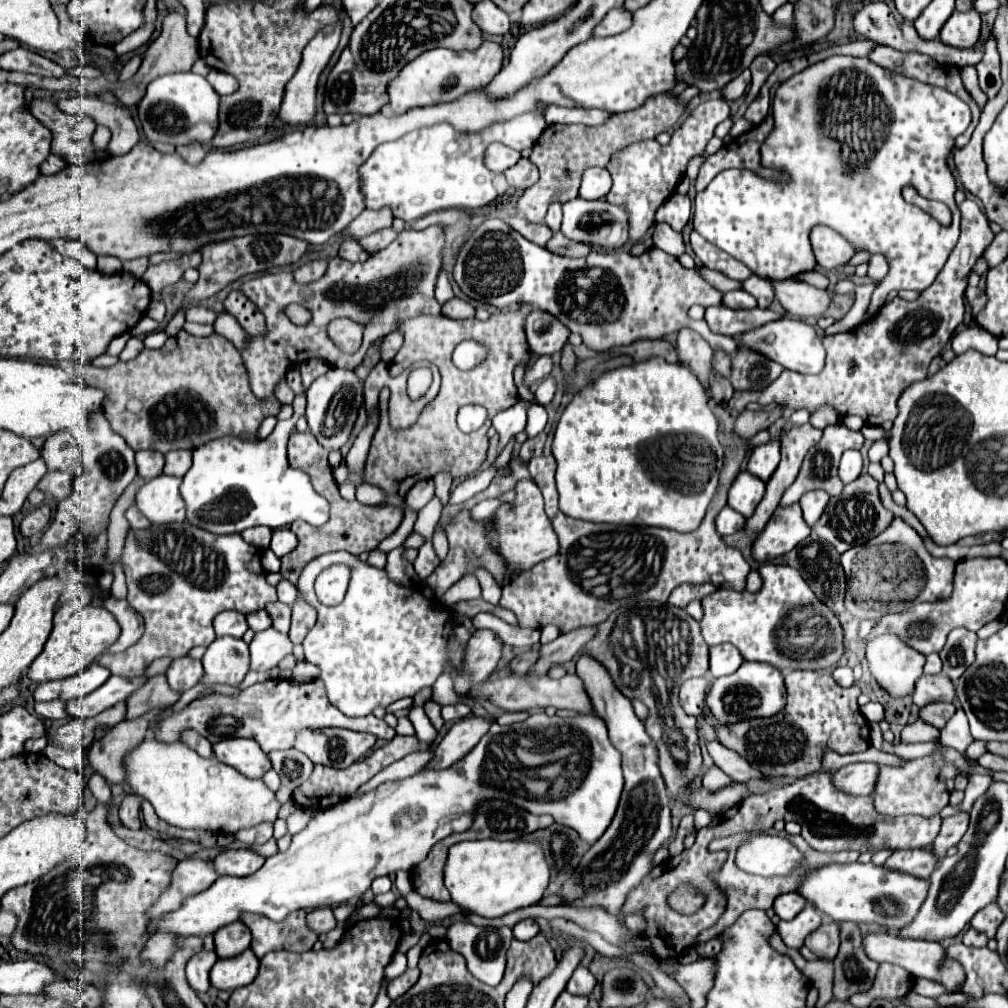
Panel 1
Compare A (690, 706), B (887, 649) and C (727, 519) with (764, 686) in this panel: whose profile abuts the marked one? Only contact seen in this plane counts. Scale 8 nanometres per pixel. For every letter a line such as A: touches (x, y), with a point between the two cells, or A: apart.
A: touches (708, 690)
B: apart
C: apart

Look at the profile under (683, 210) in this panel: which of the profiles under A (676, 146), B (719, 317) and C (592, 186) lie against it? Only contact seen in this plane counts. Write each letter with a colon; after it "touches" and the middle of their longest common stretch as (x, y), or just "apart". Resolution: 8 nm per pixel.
A: touches (661, 205)
B: apart
C: apart

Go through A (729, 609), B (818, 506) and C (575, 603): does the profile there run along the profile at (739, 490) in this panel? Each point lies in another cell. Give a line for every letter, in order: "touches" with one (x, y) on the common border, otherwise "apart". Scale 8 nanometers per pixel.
A: apart
B: apart
C: touches (729, 488)

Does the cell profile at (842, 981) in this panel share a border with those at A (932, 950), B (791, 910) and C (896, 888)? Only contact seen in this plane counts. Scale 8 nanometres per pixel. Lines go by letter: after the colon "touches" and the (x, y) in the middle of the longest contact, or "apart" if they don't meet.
A: touches (865, 952)
B: apart
C: touches (851, 921)

